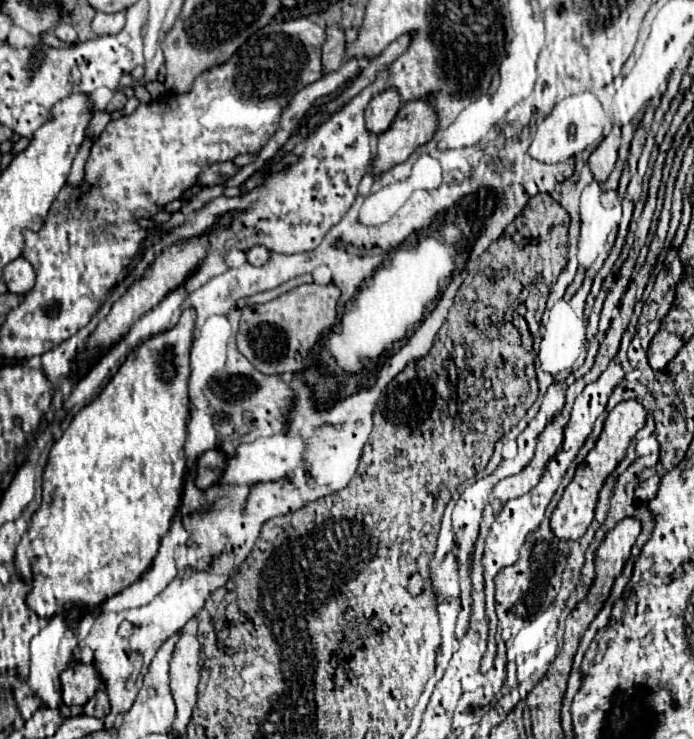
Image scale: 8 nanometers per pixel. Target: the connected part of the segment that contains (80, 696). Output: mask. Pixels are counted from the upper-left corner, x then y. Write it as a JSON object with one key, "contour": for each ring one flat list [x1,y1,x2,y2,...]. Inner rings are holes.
{"contour":[[72,663,60,673,60,685,62,685,62,701,72,707,72,705,84,705,96,689,102,685,102,679,96,671,94,665,82,665,82,663]]}

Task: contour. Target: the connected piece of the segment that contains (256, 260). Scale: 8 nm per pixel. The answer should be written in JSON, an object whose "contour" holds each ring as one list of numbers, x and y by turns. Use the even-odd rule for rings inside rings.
{"contour":[[256,245,256,247,250,247,250,249,246,251,246,259,248,259,248,263,252,263,252,265,264,265,264,263,270,259,270,251,268,251,266,247]]}

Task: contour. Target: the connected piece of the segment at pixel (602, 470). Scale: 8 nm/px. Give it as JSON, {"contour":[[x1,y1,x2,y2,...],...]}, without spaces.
{"contour":[[622,401,618,403,606,417,604,421,604,429,594,445,594,449,586,455,586,459,576,467,574,479,570,481,570,485,564,489,562,499,558,501,556,509,550,515,550,527,554,531,554,535,558,539,566,539,566,541,574,541,580,539,588,525,594,519,594,507,596,507,596,499,598,499,598,491,602,487,602,483,606,481,606,477,616,469,616,465,624,459,626,455,626,447,630,443,630,439,638,433,638,429,642,429,646,423,646,411,638,401]]}

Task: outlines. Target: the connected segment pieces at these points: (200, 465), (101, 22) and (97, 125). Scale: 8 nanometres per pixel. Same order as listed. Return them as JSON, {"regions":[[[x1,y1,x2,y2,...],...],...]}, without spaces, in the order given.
{"regions":[[[216,449,204,451,196,461,196,487,200,489,212,487,224,473,224,467,226,467,226,457,222,453,218,453]],[[96,13,92,19,92,31,96,35,116,35,124,27,124,13]],[[106,111,94,113,94,115,92,115,92,119,90,119,90,123,88,123,86,137,88,137,88,139,92,139,92,141,96,141,96,139,100,137,100,133,104,131,104,127,108,125,108,121,110,121,110,115,108,115]]]}

